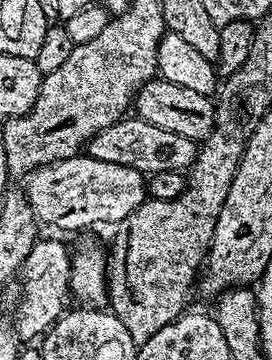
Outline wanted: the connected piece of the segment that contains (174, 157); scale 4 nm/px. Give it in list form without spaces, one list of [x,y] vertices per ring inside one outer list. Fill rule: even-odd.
[[[124,118],[113,122],[113,126],[105,126],[105,130],[93,134],[93,138],[85,145],[86,155],[90,156],[95,152],[92,157],[97,158],[97,162],[113,162],[117,166],[129,166],[144,174],[165,170],[186,173],[194,164],[199,150],[200,145],[196,141],[138,118]]]

